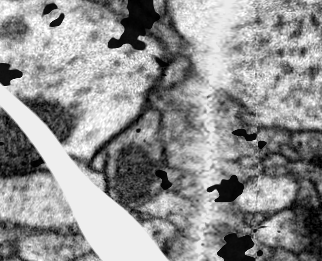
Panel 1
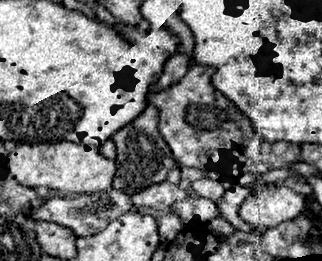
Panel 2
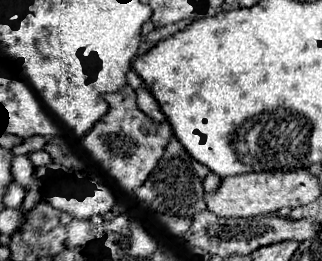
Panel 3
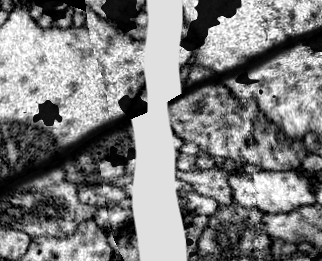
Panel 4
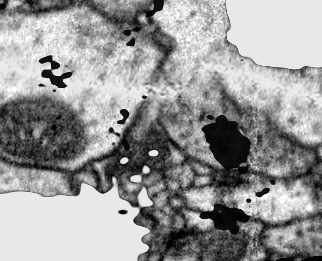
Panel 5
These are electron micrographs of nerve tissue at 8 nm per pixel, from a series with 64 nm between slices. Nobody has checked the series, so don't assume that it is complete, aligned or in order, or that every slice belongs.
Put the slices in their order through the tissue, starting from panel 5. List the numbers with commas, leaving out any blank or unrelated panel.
5, 4, 3, 2, 1

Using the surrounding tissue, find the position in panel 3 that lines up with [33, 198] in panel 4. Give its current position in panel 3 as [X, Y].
[236, 220]

